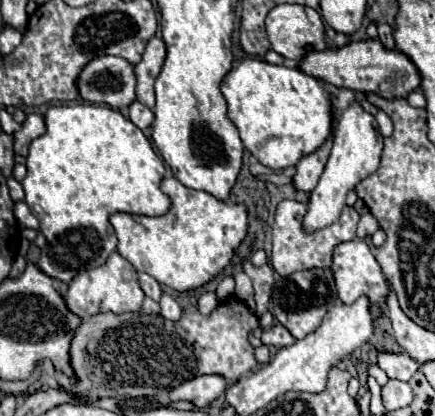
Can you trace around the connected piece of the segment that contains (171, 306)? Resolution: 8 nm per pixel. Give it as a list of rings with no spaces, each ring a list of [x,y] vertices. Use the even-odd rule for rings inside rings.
[[[163,293],[163,295],[161,295],[159,305],[161,305],[161,315],[163,315],[165,319],[177,321],[177,319],[181,317],[181,307],[179,307],[179,303],[177,303],[177,301],[175,301],[171,295]]]

